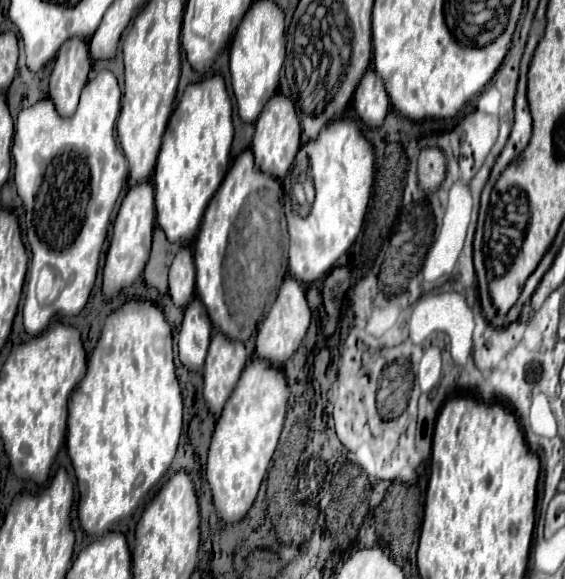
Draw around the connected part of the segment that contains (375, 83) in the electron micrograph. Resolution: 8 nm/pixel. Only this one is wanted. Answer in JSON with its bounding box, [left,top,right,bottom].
[354,68,390,130]

